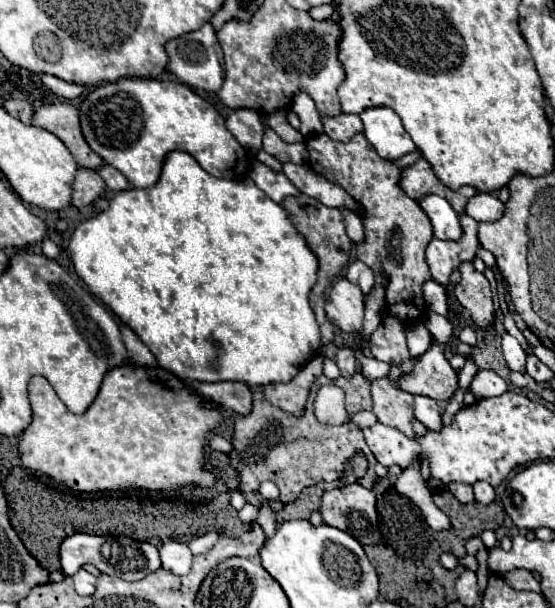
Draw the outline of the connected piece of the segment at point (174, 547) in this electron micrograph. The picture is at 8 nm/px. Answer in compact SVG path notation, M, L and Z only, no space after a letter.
M164 543L160 547L160 557L162 557L162 567L172 571L174 575L186 575L192 565L192 553L186 543Z

